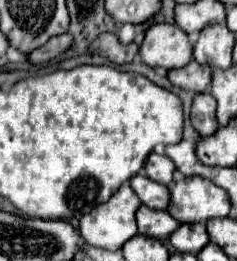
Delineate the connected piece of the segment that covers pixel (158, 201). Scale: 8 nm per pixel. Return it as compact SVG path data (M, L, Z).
M138 174L130 180L130 186L134 188L134 192L138 194L138 198L142 200L142 204L146 204L148 208L154 210L166 210L166 206L170 204L170 190L164 184L152 182L148 176Z

